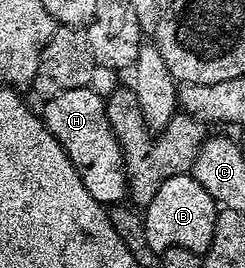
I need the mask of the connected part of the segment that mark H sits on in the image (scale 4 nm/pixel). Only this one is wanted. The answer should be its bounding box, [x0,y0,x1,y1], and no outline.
[43,86,128,204]

